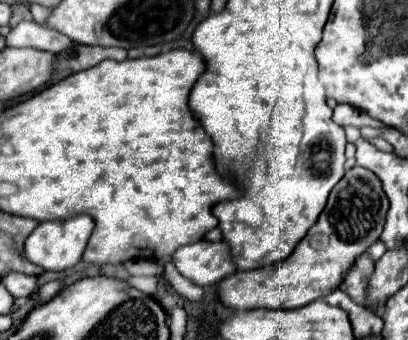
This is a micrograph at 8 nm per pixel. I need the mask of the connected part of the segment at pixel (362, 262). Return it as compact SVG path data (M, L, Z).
M363 252L353 262L353 266L345 272L345 278L339 288L345 290L355 304L365 306L365 308L369 308L369 304L373 304L371 308L375 310L375 314L381 314L385 310L385 304L383 302L369 302L369 294L367 294L369 278L373 276L373 272L375 272L375 262L371 260L369 252Z

